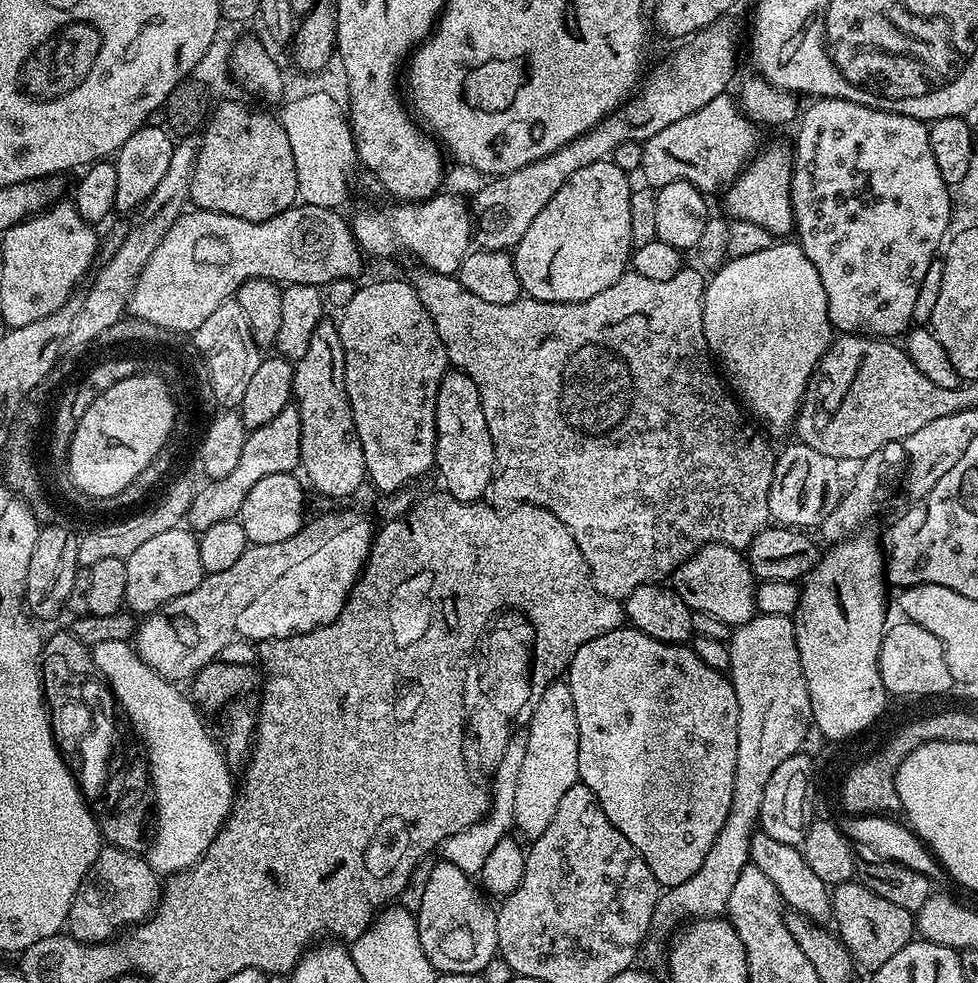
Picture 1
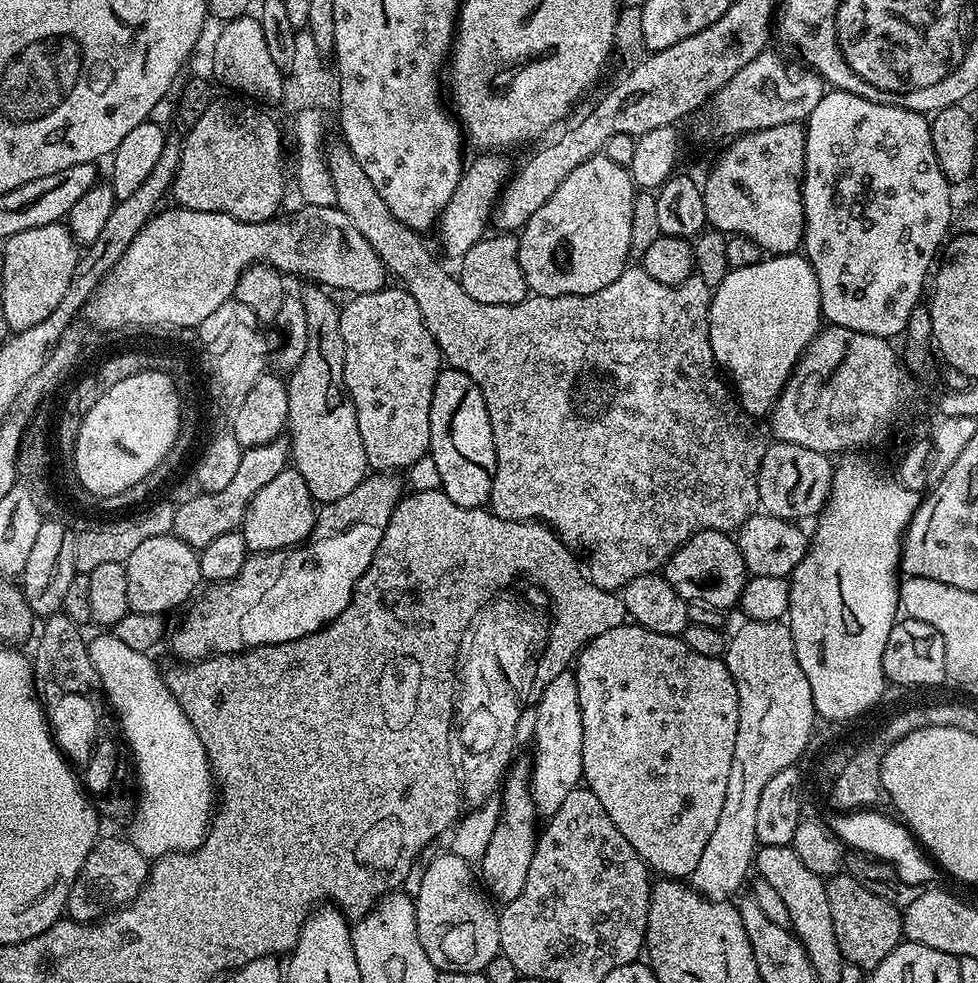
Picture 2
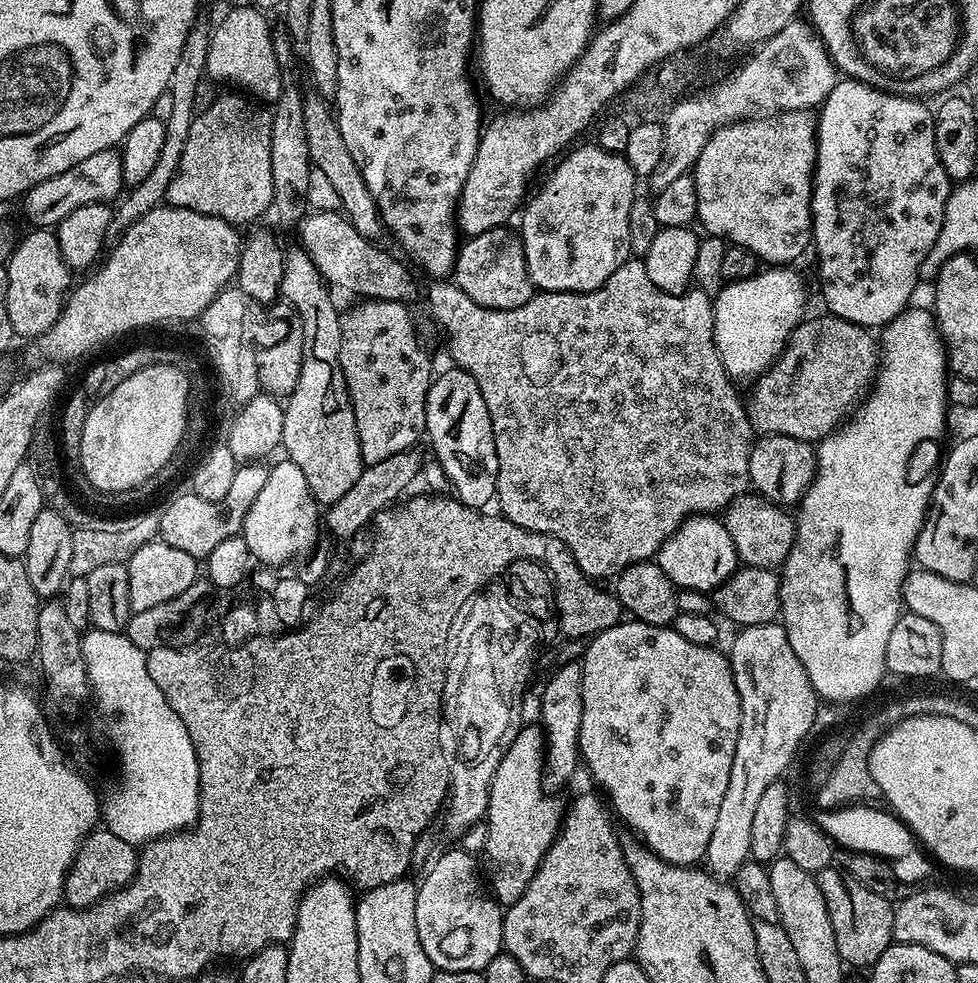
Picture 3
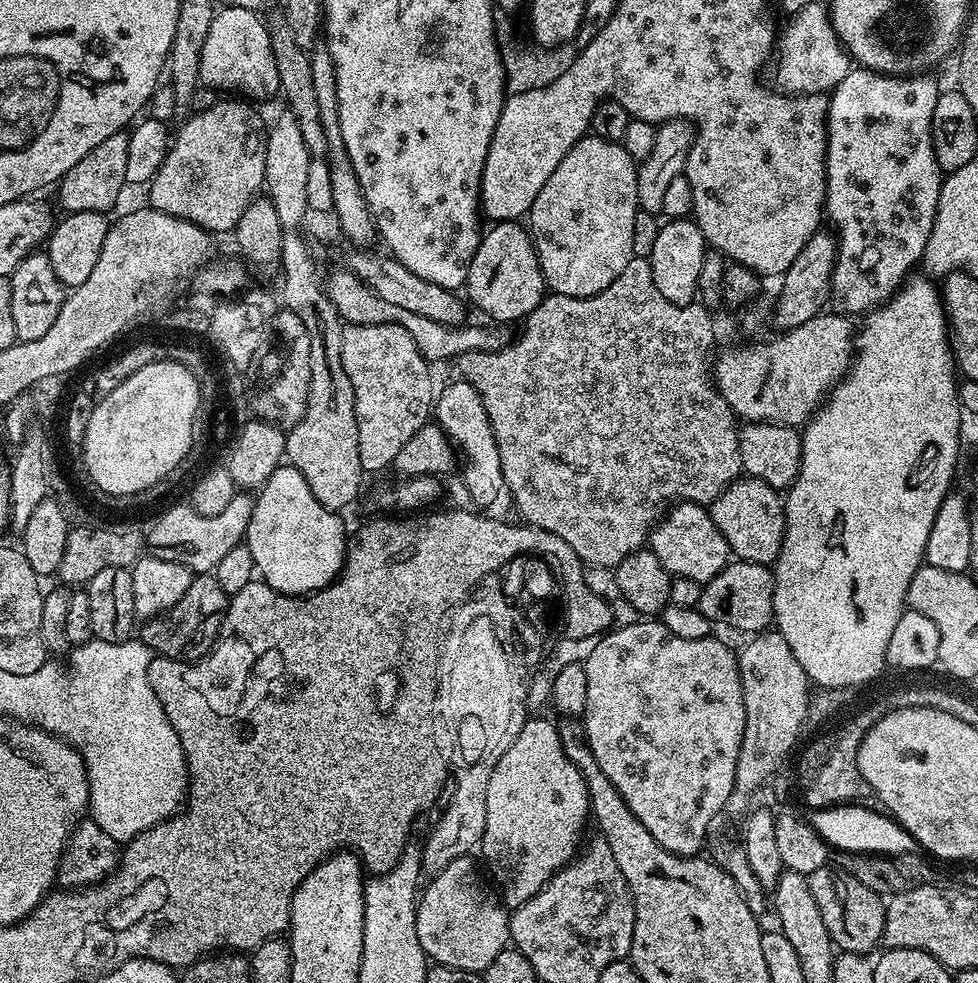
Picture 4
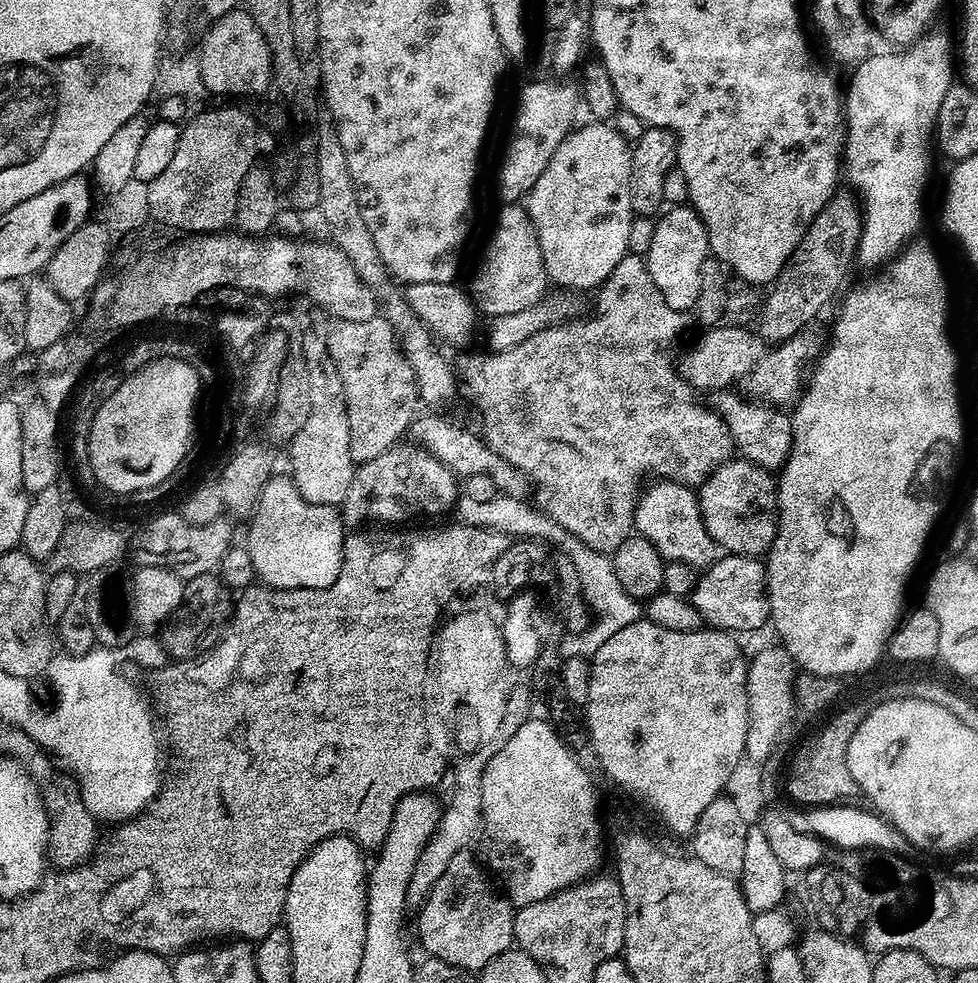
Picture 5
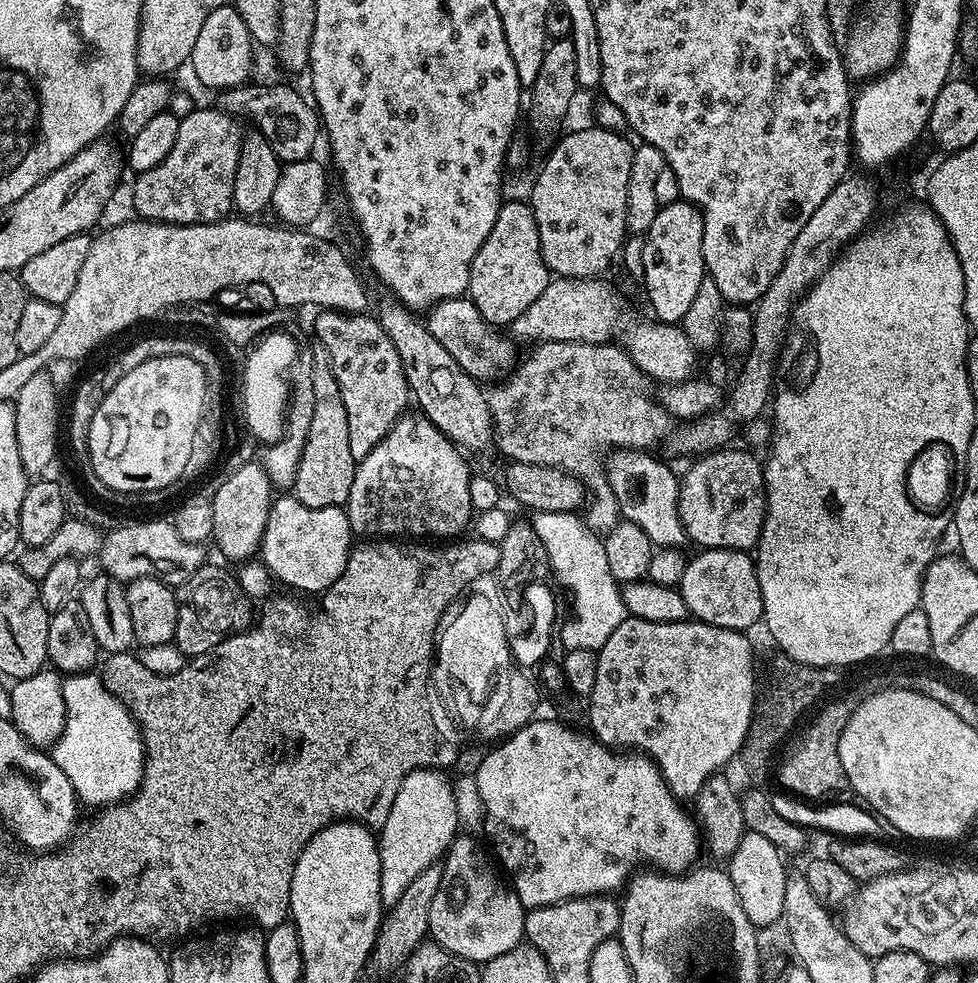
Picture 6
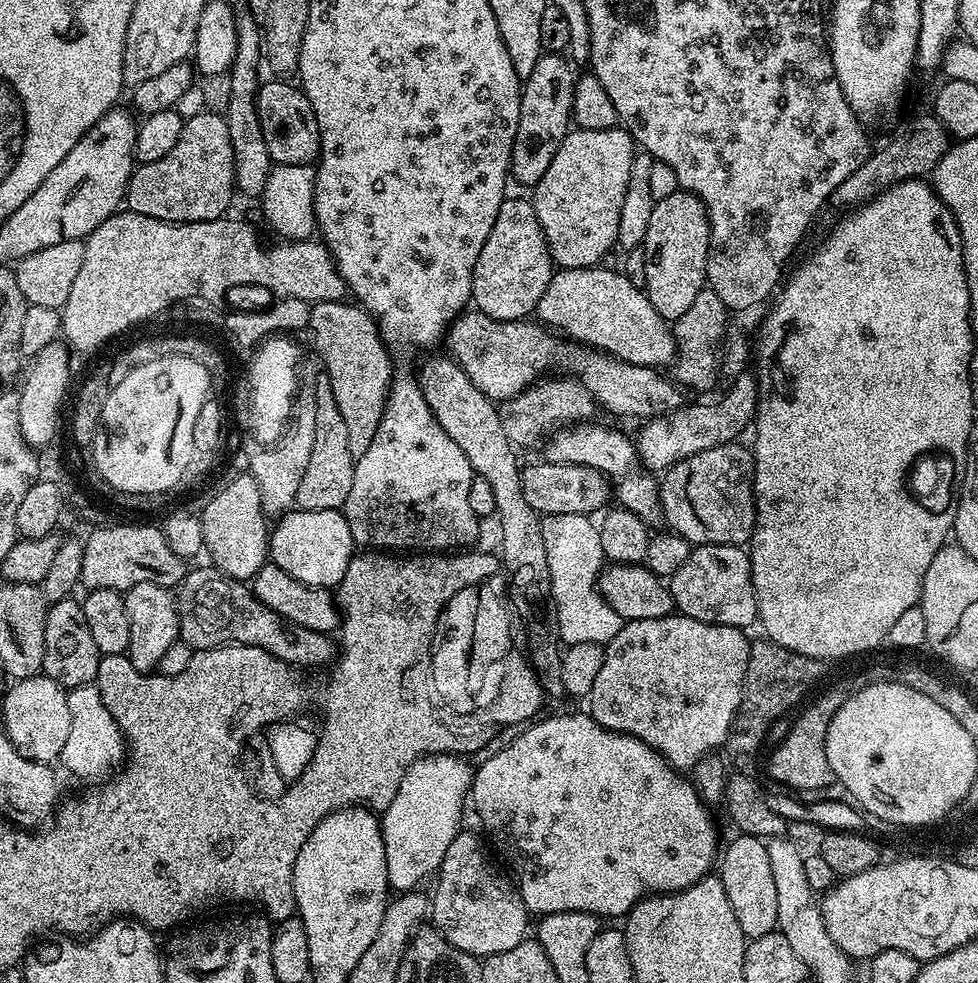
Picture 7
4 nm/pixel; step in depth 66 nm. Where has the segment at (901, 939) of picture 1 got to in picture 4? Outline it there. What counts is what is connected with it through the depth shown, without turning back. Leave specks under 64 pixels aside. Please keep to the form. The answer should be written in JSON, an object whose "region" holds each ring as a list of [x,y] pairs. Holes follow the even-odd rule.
{"region":[[[836,866],[819,868],[807,877],[810,894],[814,894],[814,902],[822,913],[822,922],[826,922],[826,930],[833,945],[840,952],[871,953],[871,948],[883,941],[886,931],[884,923],[887,922],[888,916],[884,913],[885,897],[870,890],[870,886],[862,886],[858,878]]]}

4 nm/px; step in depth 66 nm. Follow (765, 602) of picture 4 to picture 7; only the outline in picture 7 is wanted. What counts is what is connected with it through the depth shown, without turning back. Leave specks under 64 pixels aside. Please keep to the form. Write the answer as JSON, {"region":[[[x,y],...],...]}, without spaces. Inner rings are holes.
{"region":[[[697,544],[686,558],[686,562],[682,562],[682,566],[667,581],[667,585],[675,611],[681,616],[698,618],[698,622],[721,624],[741,630],[748,630],[752,623],[754,625],[757,623],[756,591],[752,585],[748,553],[743,547],[735,544]]]}

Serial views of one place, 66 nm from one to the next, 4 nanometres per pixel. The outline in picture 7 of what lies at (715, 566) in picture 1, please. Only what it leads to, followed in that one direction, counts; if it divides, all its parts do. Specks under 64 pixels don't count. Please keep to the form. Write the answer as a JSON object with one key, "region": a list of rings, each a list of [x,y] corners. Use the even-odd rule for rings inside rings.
{"region":[[[588,422],[583,426],[564,426],[559,430],[551,433],[547,437],[548,444],[547,459],[554,463],[572,463],[584,464],[586,467],[593,467],[602,475],[606,476],[609,481],[614,482],[614,496],[618,501],[619,507],[628,508],[634,514],[638,514],[638,518],[642,518],[645,524],[655,525],[655,520],[661,519],[660,511],[660,480],[657,479],[651,471],[647,471],[637,456],[636,445],[631,439],[629,441],[616,428],[607,428],[604,424],[596,424],[597,422]]]}

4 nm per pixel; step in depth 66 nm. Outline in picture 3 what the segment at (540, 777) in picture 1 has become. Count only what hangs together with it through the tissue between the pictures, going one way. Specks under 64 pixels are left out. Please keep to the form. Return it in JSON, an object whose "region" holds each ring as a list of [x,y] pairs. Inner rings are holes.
{"region":[[[573,662],[561,664],[557,672],[545,682],[541,691],[541,721],[546,732],[546,771],[544,784],[547,789],[556,790],[576,772],[580,758],[580,727],[582,726],[582,670]]]}

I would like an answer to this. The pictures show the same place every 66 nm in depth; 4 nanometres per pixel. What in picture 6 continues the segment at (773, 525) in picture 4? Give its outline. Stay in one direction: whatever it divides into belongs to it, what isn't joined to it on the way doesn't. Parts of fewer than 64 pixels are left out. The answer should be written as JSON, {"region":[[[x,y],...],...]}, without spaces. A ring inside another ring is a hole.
{"region":[[[735,446],[711,451],[693,459],[680,481],[680,517],[689,541],[701,549],[755,549],[764,525],[764,469],[761,461]]]}

